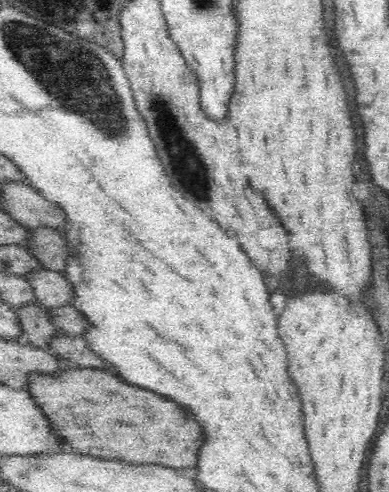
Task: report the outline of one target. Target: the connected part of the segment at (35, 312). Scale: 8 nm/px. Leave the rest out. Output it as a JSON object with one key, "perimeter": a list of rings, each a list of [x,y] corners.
{"perimeter":[[[32,302],[24,306],[11,307],[15,313],[20,333],[28,338],[28,342],[35,347],[46,349],[48,338],[58,332],[50,323],[46,310],[40,304]]]}

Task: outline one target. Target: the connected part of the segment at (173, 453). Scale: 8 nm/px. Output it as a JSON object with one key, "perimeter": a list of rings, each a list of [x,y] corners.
{"perimeter":[[[78,367],[50,374],[29,371],[24,374],[24,388],[48,421],[52,436],[60,438],[78,454],[136,464],[160,464],[168,468],[188,468],[196,462],[200,426],[196,426],[196,422],[174,402],[158,394],[148,394],[146,390],[136,390],[136,386],[128,386],[104,370]]]}

